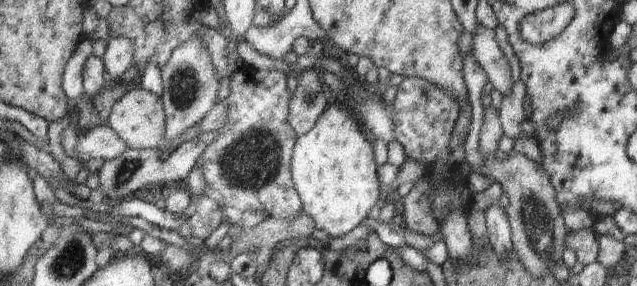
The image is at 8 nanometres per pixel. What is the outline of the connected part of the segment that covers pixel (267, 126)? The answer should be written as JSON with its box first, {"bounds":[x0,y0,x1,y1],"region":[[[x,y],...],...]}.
{"bounds":[191,66,303,219],"region":[[[243,66],[238,71],[231,73],[230,75],[230,95],[225,99],[224,103],[227,105],[228,114],[226,124],[218,131],[215,135],[215,139],[204,149],[204,152],[199,156],[197,160],[198,165],[202,168],[202,173],[204,174],[204,181],[206,182],[206,187],[204,187],[204,193],[202,197],[198,198],[196,196],[191,196],[192,207],[199,203],[203,197],[211,198],[212,201],[216,201],[218,206],[223,210],[227,208],[237,209],[241,212],[248,211],[258,211],[265,214],[267,217],[275,219],[291,219],[296,217],[303,210],[302,201],[294,188],[293,178],[291,175],[291,160],[293,155],[293,150],[297,141],[297,134],[291,127],[289,121],[289,102],[291,101],[291,93],[287,87],[287,75],[279,70],[275,71],[263,71],[256,70],[255,68],[250,68],[249,66]]]}

